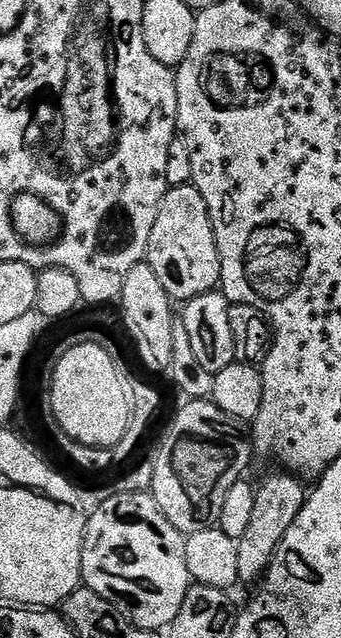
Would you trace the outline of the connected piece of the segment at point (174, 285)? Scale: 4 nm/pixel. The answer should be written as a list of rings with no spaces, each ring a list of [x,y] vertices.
[[[194,184],[168,189],[149,236],[145,261],[151,265],[153,272],[157,272],[161,288],[165,288],[167,295],[176,303],[186,304],[190,298],[212,293],[219,286],[221,264],[217,240],[213,236],[205,200]]]

